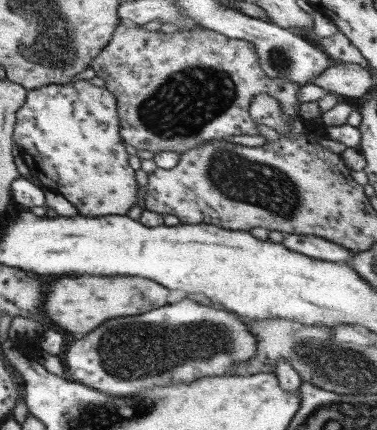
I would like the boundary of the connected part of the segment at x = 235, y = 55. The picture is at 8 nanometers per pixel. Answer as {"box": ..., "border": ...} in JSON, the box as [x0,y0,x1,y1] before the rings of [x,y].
{"box":[88,24,302,154],"border":[[[119,24],[113,33],[112,39],[107,43],[107,46],[89,63],[88,68],[94,70],[98,76],[105,81],[105,90],[113,93],[118,100],[118,113],[120,120],[120,135],[124,142],[131,144],[139,150],[149,150],[154,154],[159,152],[177,152],[183,153],[186,150],[191,150],[196,146],[203,143],[212,142],[213,140],[224,140],[227,136],[235,136],[239,134],[249,134],[255,136],[259,134],[257,125],[250,116],[250,104],[252,98],[256,94],[270,94],[282,107],[282,111],[286,116],[295,117],[300,112],[300,105],[302,102],[298,99],[299,88],[297,83],[293,81],[285,81],[285,79],[273,79],[265,76],[263,69],[259,64],[260,58],[258,57],[255,45],[248,40],[237,40],[236,38],[227,38],[224,34],[219,34],[214,30],[207,28],[192,28],[191,30],[181,30],[173,32],[172,34],[161,33],[161,31],[147,31],[141,25],[126,26]]]}

